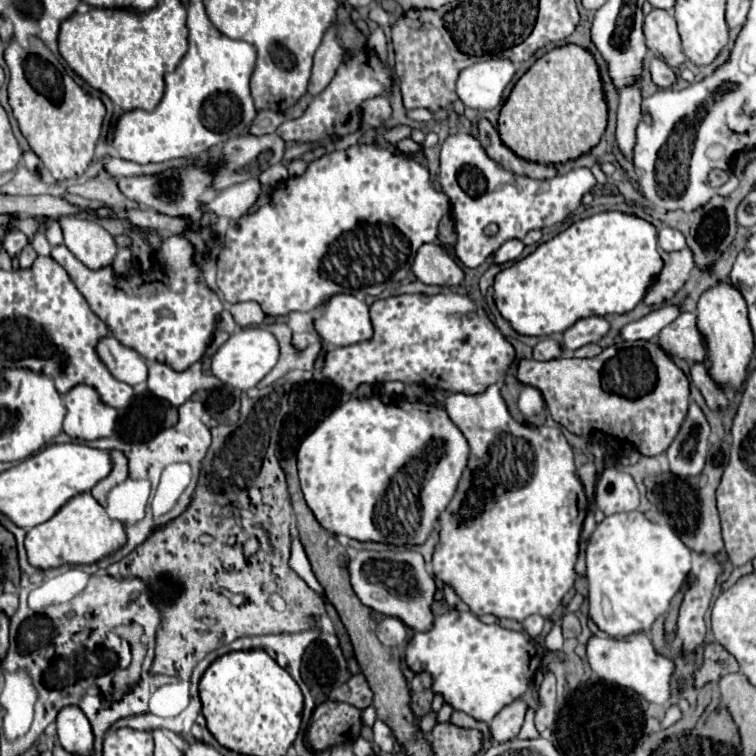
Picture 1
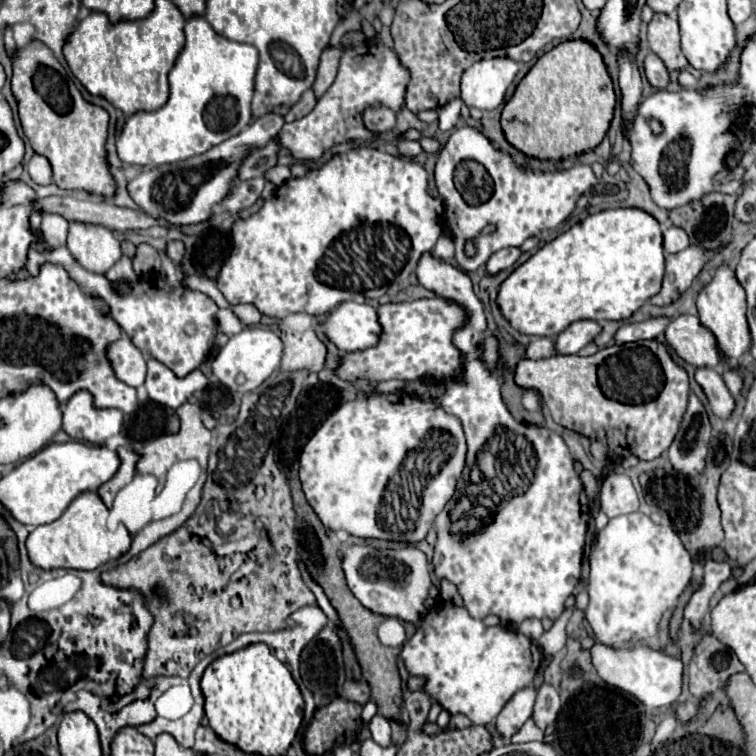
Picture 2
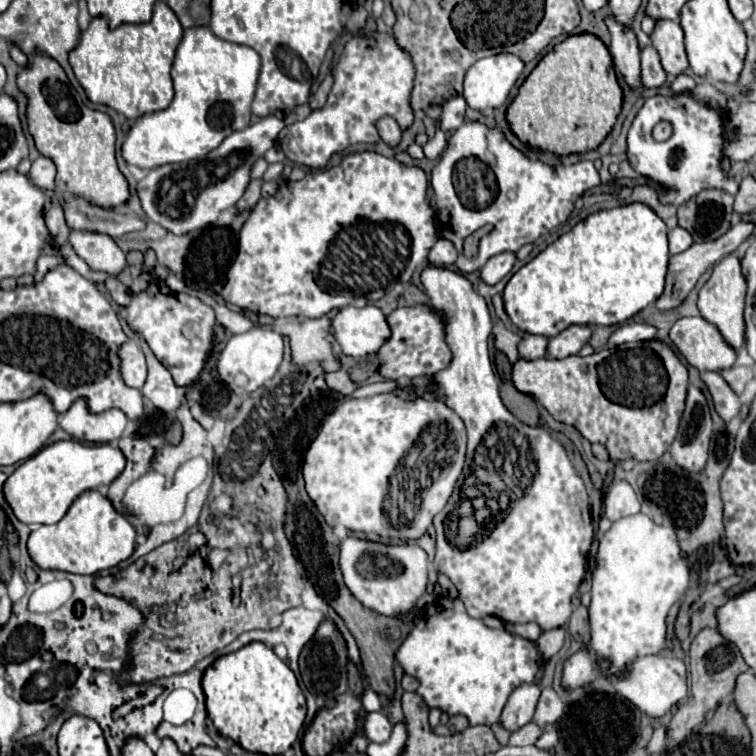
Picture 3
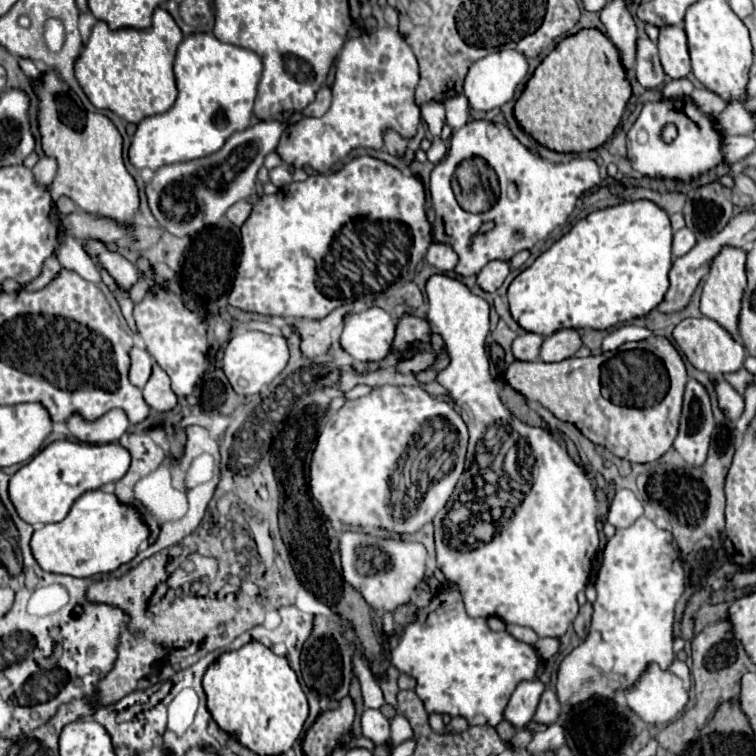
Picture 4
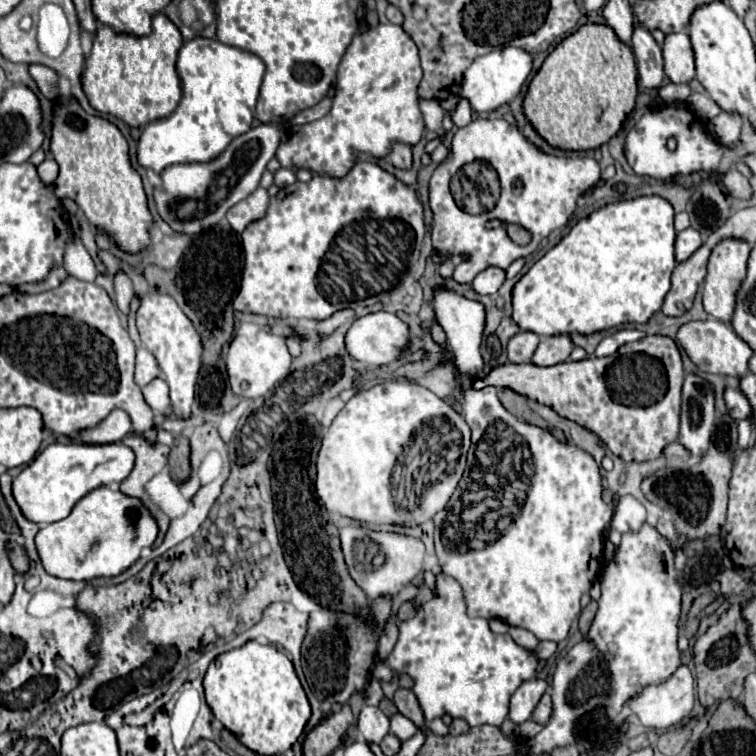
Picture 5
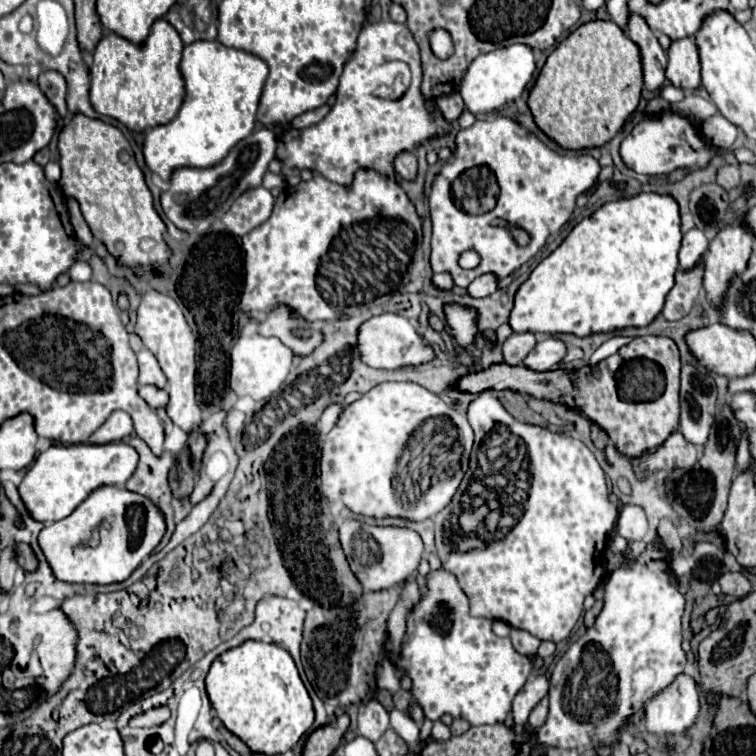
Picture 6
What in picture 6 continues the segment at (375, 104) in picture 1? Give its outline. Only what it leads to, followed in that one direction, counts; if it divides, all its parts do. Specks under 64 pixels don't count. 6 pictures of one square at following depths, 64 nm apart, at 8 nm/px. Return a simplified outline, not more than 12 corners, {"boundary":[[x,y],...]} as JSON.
{"boundary":[[400,152],[394,170],[406,180],[414,180],[416,156]]}

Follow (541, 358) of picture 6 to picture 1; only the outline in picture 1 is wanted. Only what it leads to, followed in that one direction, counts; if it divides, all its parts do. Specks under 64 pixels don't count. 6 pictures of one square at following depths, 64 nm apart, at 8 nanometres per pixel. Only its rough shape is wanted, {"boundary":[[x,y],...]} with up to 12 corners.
{"boundary":[[604,316],[582,318],[564,332],[564,350],[598,342],[610,330]]}

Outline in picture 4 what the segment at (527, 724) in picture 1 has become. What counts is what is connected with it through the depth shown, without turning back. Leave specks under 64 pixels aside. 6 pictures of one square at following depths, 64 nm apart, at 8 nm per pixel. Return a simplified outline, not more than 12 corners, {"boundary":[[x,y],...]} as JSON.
{"boundary":[[522,728],[510,740],[510,746],[528,746],[532,730]]}

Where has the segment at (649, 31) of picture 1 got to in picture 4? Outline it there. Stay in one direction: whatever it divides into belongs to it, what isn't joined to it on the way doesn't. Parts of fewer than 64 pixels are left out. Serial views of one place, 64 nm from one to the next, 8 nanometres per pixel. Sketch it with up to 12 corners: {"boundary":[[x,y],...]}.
{"boundary":[[664,26],[658,50],[664,72],[684,78],[690,54],[684,26]]}

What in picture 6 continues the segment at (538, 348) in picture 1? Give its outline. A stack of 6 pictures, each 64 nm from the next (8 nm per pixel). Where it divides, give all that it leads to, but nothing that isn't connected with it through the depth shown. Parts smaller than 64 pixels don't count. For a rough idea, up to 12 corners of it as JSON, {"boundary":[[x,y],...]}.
{"boundary":[[532,332],[512,334],[504,346],[506,364],[522,364],[536,346]]}

